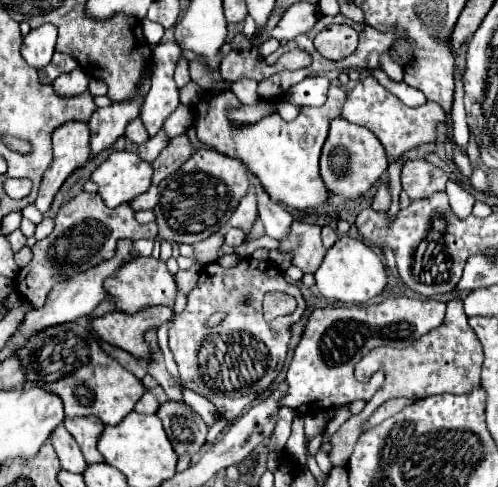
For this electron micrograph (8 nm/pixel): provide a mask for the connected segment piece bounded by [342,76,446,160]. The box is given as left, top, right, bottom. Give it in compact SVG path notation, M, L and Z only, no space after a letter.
M372 76L362 78L348 92L348 100L342 106L342 118L352 124L366 126L382 142L390 160L396 160L404 156L408 150L414 150L422 144L434 144L438 136L436 126L446 122L446 114L436 102L426 102L424 106L410 108L402 104L394 94L390 94L384 86L380 86L378 80Z

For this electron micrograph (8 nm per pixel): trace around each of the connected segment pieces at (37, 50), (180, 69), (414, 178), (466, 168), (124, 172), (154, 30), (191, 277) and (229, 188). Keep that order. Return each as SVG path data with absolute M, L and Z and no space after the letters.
M44 24L40 28L32 28L24 36L22 44L22 56L30 66L36 66L38 70L50 64L50 58L54 54L54 44L58 38L58 30L52 24Z
M180 58L178 66L176 66L176 74L174 74L174 80L178 84L178 88L186 86L190 82L190 74L188 74L188 62L184 58Z
M408 160L402 166L402 190L410 198L426 198L446 188L448 176L428 160Z
M452 144L452 150L454 150L454 162L456 162L456 166L458 166L460 174L462 174L464 178L468 178L468 180L470 180L470 176L472 176L472 164L470 164L468 156L466 156L466 154L462 154L462 152L460 152L460 148L458 148L456 144Z
M114 150L110 158L94 170L92 180L100 186L98 194L104 198L106 206L116 208L150 188L152 166L134 152Z
M148 18L142 20L142 30L144 30L144 36L146 36L146 40L150 44L158 44L162 40L162 36L164 36L164 28L160 24L148 20Z
M190 268L190 270L179 270L175 276L175 282L178 290L184 292L184 294L188 294L194 286L196 286L196 282L198 282L198 272L196 272L196 268Z
M196 150L182 168L178 168L158 186L160 202L154 208L158 238L176 244L192 244L198 240L206 240L228 224L230 216L238 208L248 188L248 172L240 160L220 154L216 150Z

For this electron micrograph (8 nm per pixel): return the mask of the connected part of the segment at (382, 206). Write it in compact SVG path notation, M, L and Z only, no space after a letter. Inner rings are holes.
M380 184L378 186L378 192L376 192L374 202L372 202L372 208L376 212L386 212L390 208L390 192L388 192L388 186L386 184Z

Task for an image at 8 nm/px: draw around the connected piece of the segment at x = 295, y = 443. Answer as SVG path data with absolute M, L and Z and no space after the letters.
M296 414L294 422L292 422L292 434L286 442L286 452L298 462L298 464L306 464L304 458L304 418L300 414Z

